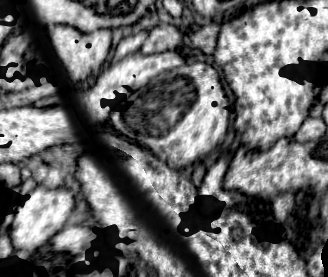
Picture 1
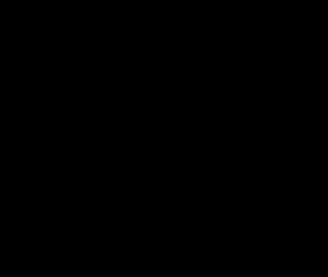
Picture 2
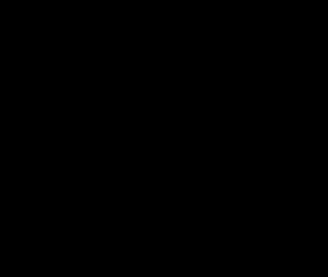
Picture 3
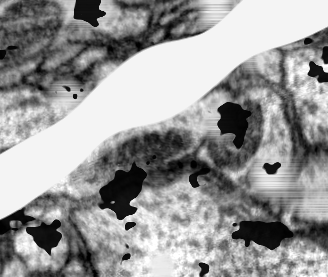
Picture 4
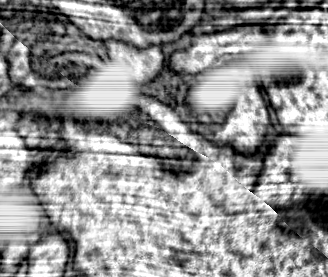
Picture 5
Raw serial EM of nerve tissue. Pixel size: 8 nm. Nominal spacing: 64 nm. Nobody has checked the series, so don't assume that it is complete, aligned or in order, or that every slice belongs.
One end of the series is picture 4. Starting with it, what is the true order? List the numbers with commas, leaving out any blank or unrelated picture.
4, 1, 5

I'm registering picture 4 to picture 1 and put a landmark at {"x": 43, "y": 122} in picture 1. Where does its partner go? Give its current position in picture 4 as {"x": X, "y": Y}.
{"x": 13, "y": 111}

